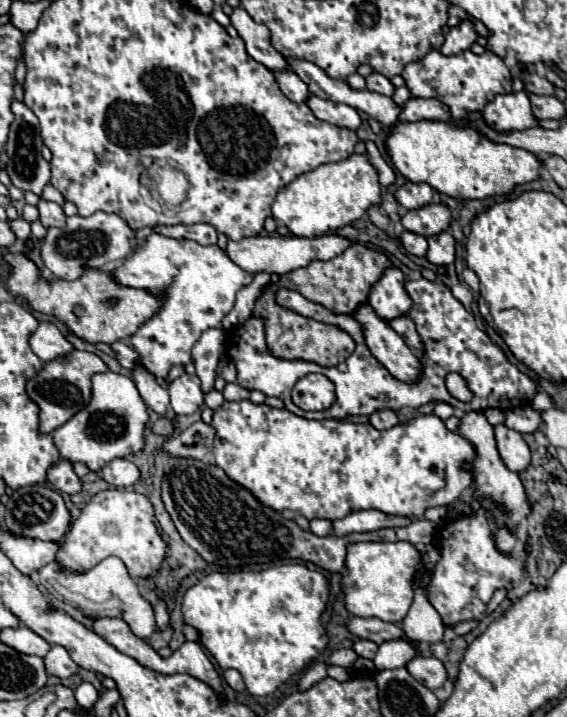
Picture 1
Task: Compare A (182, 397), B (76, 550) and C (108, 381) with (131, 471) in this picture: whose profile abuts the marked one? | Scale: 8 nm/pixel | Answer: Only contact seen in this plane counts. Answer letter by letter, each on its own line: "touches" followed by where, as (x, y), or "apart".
A: apart
B: touches (121, 487)
C: touches (112, 459)

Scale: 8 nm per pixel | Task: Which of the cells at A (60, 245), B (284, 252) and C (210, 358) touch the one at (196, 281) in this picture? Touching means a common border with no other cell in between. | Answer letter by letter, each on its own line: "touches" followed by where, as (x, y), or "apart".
A: touches (132, 252)
B: touches (237, 264)
C: touches (197, 340)

